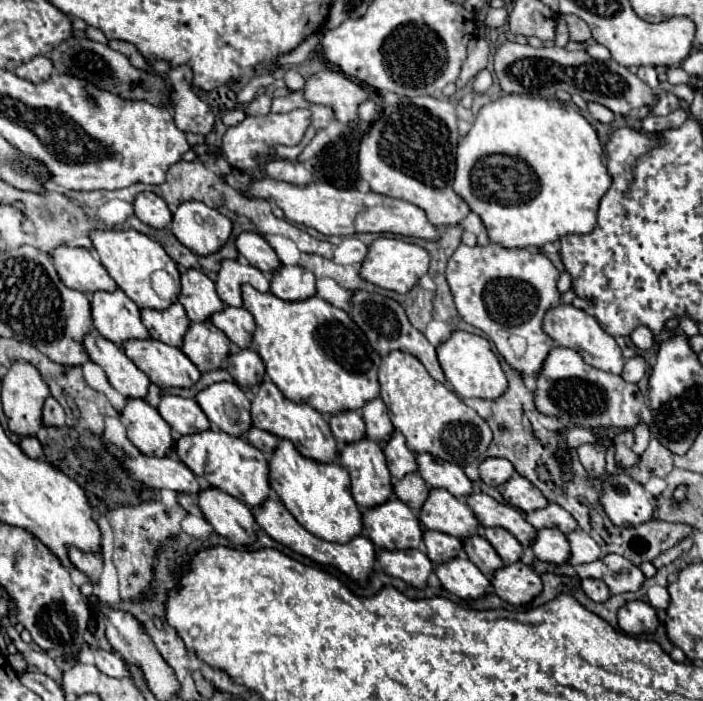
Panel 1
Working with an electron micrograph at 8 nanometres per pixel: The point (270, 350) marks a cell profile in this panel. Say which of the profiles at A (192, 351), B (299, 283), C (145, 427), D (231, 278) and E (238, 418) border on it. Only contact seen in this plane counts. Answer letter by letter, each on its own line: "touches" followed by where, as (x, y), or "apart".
A: apart
B: touches (290, 300)
C: apart
D: touches (251, 286)
E: apart

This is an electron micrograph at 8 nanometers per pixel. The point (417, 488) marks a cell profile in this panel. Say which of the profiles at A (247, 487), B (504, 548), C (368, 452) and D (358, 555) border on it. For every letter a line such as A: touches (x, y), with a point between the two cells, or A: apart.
A: apart
B: apart
C: touches (392, 487)
D: apart

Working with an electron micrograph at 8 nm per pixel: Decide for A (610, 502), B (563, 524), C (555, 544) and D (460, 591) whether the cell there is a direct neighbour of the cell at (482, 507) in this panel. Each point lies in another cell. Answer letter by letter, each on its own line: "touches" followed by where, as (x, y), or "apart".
A: apart
B: touches (528, 522)
C: touches (533, 538)
D: apart

